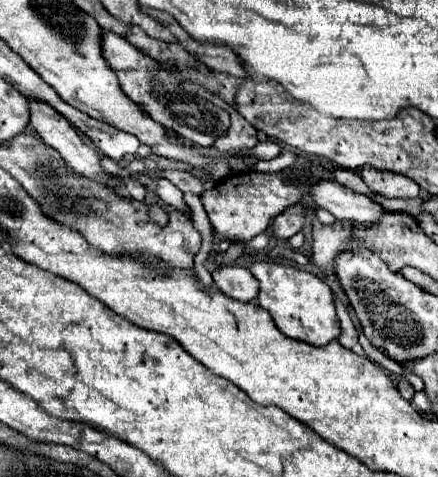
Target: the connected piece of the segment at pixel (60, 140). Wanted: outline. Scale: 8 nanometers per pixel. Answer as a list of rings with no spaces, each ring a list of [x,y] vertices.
[[[29,99],[29,109],[31,109],[31,125],[35,127],[35,131],[39,133],[39,137],[53,149],[57,149],[61,153],[61,157],[65,157],[65,161],[79,173],[79,175],[87,175],[89,179],[97,181],[97,183],[105,183],[109,187],[117,185],[117,179],[109,177],[101,165],[99,165],[99,153],[95,147],[89,147],[85,143],[83,137],[79,137],[79,133],[71,127],[71,123],[59,113],[55,111],[49,103],[41,101],[41,99]]]

